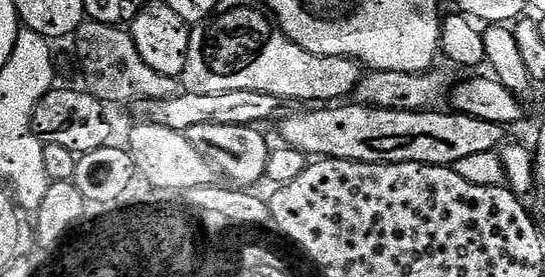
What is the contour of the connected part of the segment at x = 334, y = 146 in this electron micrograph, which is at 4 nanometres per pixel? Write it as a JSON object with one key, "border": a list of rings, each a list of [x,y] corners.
{"border":[[[339,104],[334,108],[308,109],[293,120],[285,120],[277,132],[283,137],[282,141],[286,145],[315,160],[340,158],[350,162],[412,162],[422,166],[452,168],[457,164],[457,160],[466,160],[467,157],[478,156],[481,152],[496,153],[504,141],[504,127],[489,120],[477,120],[473,116],[458,112],[435,113],[439,112],[397,112]]]}

